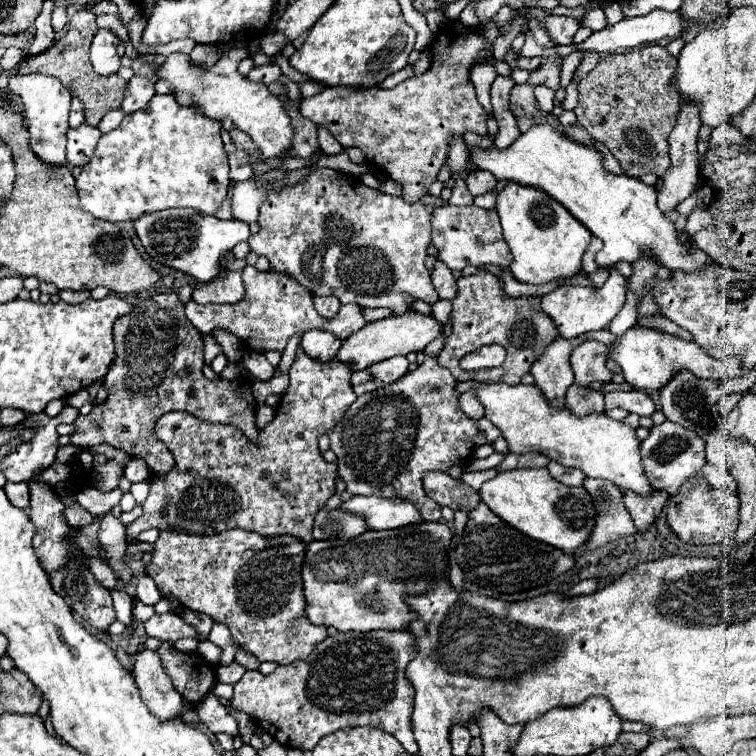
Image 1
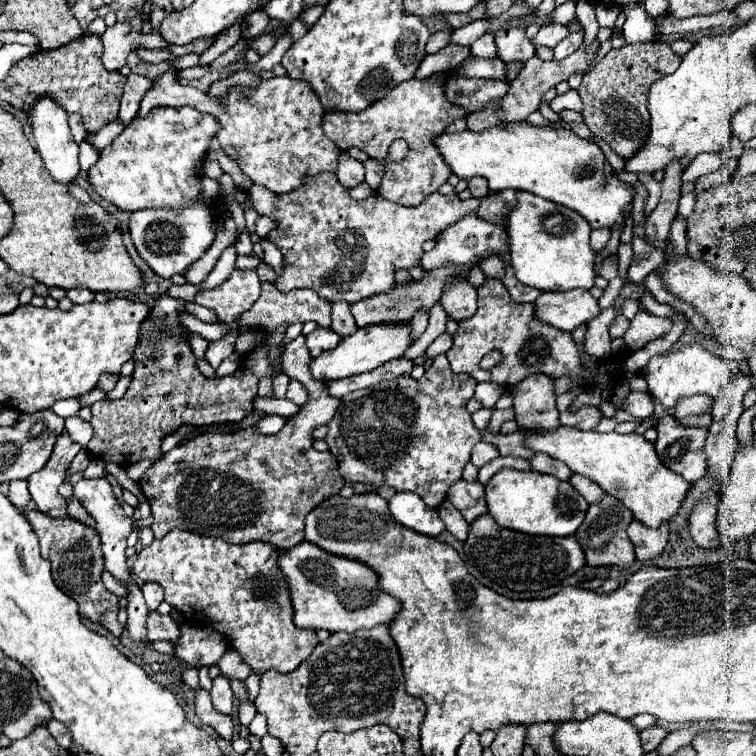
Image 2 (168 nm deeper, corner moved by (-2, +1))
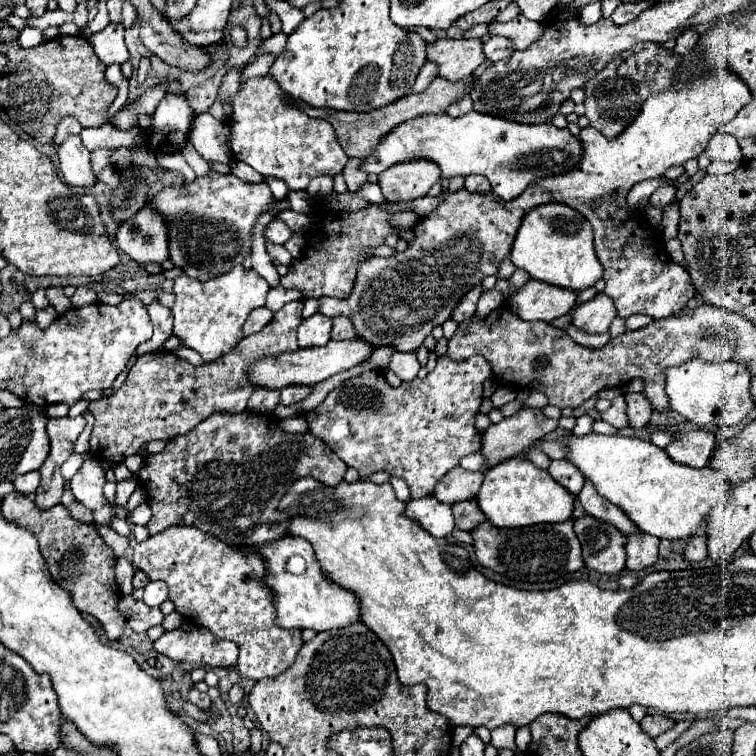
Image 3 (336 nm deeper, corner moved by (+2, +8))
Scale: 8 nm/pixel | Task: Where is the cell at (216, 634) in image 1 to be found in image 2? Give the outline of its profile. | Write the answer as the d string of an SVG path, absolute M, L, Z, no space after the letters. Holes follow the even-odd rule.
M222 675L214 679L210 695L212 695L212 703L216 711L226 713L226 715L232 713L232 689L230 689L230 683Z

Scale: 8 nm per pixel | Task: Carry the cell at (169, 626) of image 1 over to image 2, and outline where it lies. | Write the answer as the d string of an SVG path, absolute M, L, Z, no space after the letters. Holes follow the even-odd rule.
M150 611L148 619L146 619L146 639L148 641L158 641L158 639L166 639L166 641L176 641L178 639L178 625L170 615L160 615L158 611Z

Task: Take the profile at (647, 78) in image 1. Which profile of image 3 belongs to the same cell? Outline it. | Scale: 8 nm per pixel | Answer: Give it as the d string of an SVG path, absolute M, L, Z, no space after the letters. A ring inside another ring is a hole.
M640 42L634 48L620 52L612 62L606 64L594 78L590 78L584 86L586 92L586 118L590 126L602 132L608 140L620 136L626 128L622 122L634 122L640 114L644 100L652 94L652 90L662 90L674 80L674 72L680 68L682 56L664 48L656 42Z

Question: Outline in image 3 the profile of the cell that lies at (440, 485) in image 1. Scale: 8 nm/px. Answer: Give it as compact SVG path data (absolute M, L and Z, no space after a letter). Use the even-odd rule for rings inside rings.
M474 498L462 500L462 502L454 502L452 504L452 512L454 512L454 518L456 518L456 526L460 530L476 528L482 520L486 520L484 512L478 508L478 504L476 504Z

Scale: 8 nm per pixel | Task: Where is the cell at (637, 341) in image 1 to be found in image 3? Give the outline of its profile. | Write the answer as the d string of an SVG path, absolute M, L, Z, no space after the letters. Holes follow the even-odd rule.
M692 358L680 366L666 368L664 382L670 408L700 428L740 424L754 408L754 400L750 396L750 374L738 362L706 362L702 358Z

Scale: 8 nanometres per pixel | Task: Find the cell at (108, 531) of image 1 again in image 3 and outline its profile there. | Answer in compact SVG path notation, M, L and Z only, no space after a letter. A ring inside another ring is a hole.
M90 454L86 456L80 470L70 480L70 490L76 496L78 502L82 502L86 508L94 512L94 524L98 526L110 526L114 514L114 508L108 504L108 500L102 494L102 488L106 484L102 464L94 460Z

